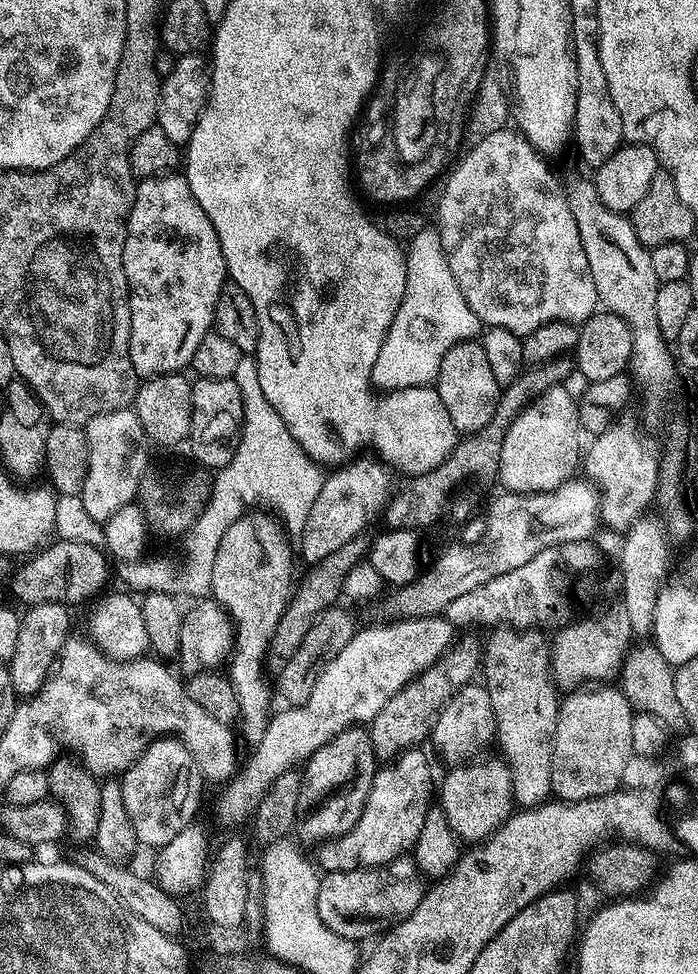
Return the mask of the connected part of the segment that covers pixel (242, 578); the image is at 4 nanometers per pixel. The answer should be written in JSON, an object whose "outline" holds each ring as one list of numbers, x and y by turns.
{"outline":[[246,514,238,522,231,524,226,534,222,534,222,542,218,542,218,554,214,554,211,599,227,613,231,627,234,629,230,655,226,660,226,669,228,668,226,677,236,699,238,720,241,721,240,732,252,746,259,744,274,708,272,692,268,689,268,680,264,677,264,672,266,673,266,657,272,635,290,599,288,582,292,578,292,548,288,543,290,543,289,537,274,520,272,522,262,516]]}

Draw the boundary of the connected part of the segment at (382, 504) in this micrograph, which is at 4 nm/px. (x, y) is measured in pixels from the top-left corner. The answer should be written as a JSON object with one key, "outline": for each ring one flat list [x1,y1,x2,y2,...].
{"outline":[[380,458,360,459,349,459,324,477,322,490,318,490,314,506,310,506,310,518,306,518,304,532,298,537,298,544,304,547,304,556,309,562,326,558,334,550,346,546,346,542,361,535,367,524,374,523,379,516,381,519,393,499,393,469]]}

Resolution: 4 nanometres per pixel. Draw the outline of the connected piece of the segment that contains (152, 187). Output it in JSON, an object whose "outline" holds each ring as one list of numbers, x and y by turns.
{"outline":[[183,174,149,176,137,183,134,206,128,212,128,237,122,254,122,262,126,270,128,301,130,302,130,362,134,362,137,377,167,376,184,370,180,368,187,369,194,358,194,350,198,350,198,342,202,342,202,338,206,338,206,334,213,331,216,307,218,306,218,294,224,283,229,279,228,267,222,258,222,246,218,234,214,230,214,222,210,222,206,210,202,210,202,206,198,206,198,198,194,198,194,194,188,185,187,176]]}

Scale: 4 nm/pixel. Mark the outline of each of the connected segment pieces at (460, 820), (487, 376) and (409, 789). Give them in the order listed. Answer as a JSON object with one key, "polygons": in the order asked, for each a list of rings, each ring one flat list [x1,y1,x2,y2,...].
{"polygons":[[[476,758,467,764,447,769,444,781,438,784,438,804,450,826,464,842,483,842,508,821,514,811,512,771,504,758]],[[479,339,463,340,446,350,446,358,442,358,442,366,436,375,434,387,446,406,446,414,450,414,450,422,454,422,457,433,460,434,482,430,482,426,486,426,490,418,494,418,494,410,498,406,502,391,502,386,490,370,486,350]],[[420,746,409,748,395,760,377,767,362,818,358,818,358,822,354,822,346,834,323,841,317,847,320,849,314,855,314,860,321,873,378,868,415,849,418,834,422,834,422,822,426,822,426,814,434,800,432,768,428,765,424,750]]]}

